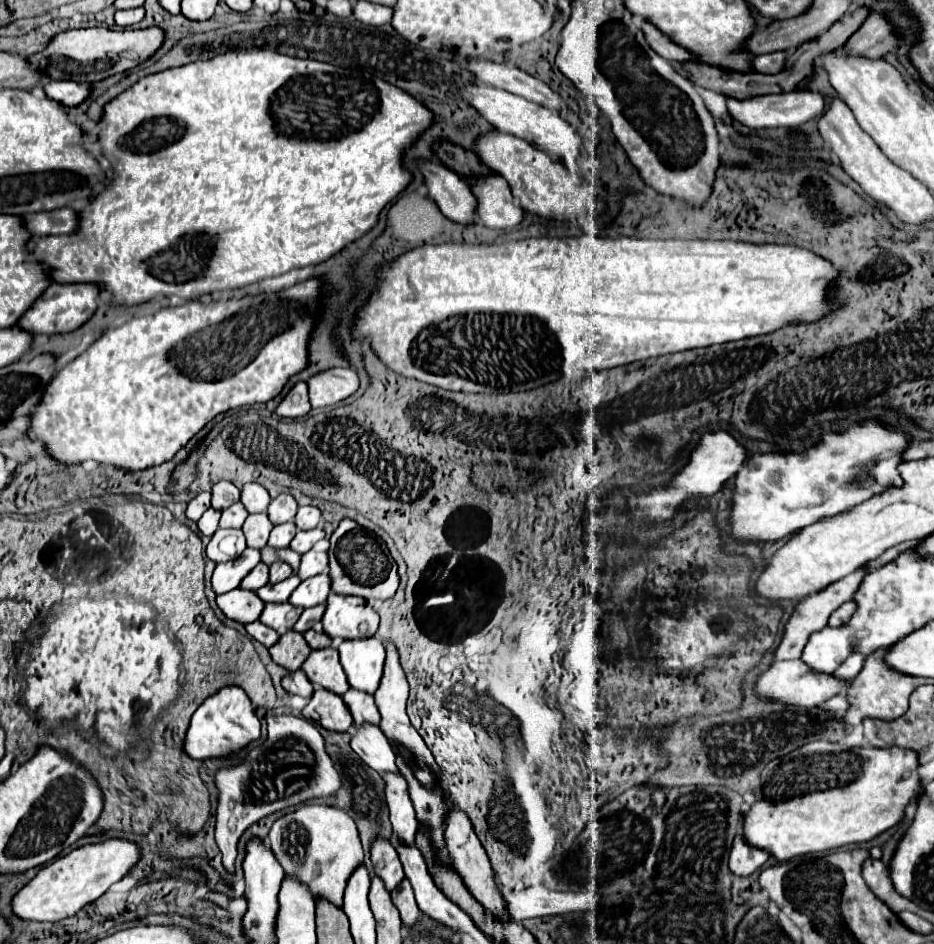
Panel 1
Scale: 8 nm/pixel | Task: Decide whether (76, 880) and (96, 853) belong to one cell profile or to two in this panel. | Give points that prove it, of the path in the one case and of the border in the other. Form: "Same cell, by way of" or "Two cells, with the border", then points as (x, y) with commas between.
Same cell, by way of (93, 871)

